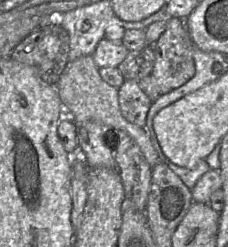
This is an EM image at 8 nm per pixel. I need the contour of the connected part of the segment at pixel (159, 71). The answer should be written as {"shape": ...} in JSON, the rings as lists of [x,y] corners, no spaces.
{"shape":[[[170,17],[160,37],[150,43],[155,63],[150,76],[160,95],[171,92],[188,82],[195,74],[193,41],[183,22]]]}

